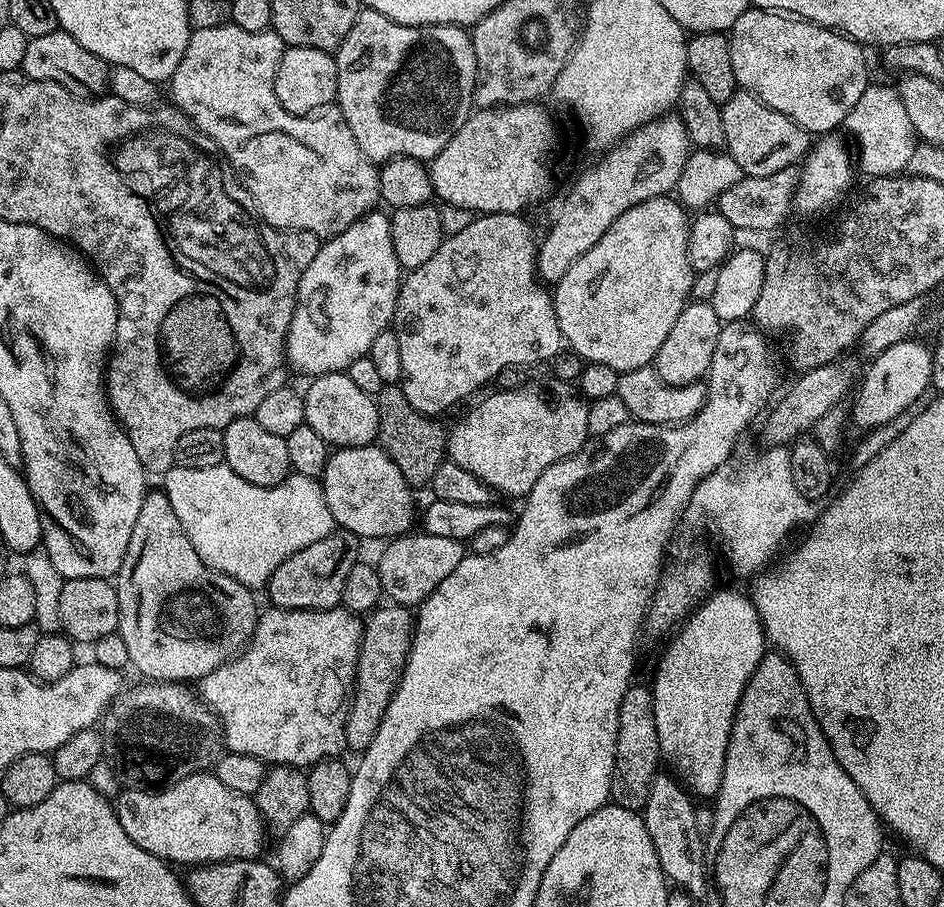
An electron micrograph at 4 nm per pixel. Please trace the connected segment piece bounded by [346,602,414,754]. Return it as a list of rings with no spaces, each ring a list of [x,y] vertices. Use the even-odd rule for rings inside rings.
[[[391,602],[377,607],[363,621],[356,663],[356,686],[352,689],[352,702],[346,718],[346,748],[349,753],[362,754],[370,742],[374,742],[374,734],[378,734],[378,726],[382,726],[386,706],[390,706],[390,698],[396,693],[404,673],[412,645],[413,627],[413,613],[407,607]]]

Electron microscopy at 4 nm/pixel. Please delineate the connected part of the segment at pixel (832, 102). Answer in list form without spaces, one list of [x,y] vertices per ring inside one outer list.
[[[749,6],[734,22],[728,36],[730,42],[730,62],[734,62],[734,78],[743,91],[754,94],[766,106],[786,114],[798,126],[810,134],[832,134],[836,127],[845,123],[858,98],[870,85],[868,64],[864,61],[865,49],[856,41],[820,24],[811,24],[783,12],[767,12],[765,8]]]

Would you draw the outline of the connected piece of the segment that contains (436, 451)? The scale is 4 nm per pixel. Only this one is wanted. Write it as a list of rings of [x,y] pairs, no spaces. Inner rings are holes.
[[[385,384],[384,389],[374,397],[378,410],[379,447],[388,453],[388,457],[402,470],[402,478],[413,486],[431,485],[434,472],[446,458],[448,450],[448,432],[439,423],[439,419],[424,416],[406,402],[403,387],[395,384]]]

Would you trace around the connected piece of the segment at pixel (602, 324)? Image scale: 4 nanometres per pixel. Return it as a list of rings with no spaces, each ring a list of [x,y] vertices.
[[[671,195],[638,202],[638,206],[630,206],[630,210],[618,217],[614,226],[562,274],[551,293],[552,305],[563,343],[567,347],[569,344],[584,362],[610,366],[610,370],[621,373],[647,368],[655,361],[662,342],[666,342],[666,334],[670,334],[674,322],[678,322],[678,314],[682,314],[692,295],[694,273],[690,258],[686,258],[689,223],[690,216],[684,205]]]

